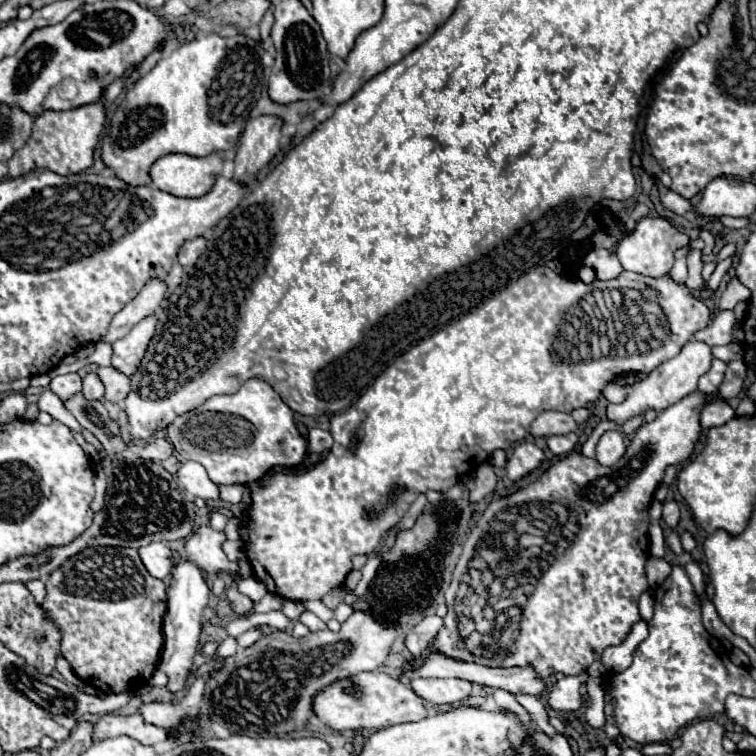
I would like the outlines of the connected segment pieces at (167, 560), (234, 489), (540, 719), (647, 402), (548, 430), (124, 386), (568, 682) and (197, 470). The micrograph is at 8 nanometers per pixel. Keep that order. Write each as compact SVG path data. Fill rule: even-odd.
M149 543L139 549L139 557L147 571L157 579L167 579L173 567L173 553L165 543Z
M221 485L220 489L220 499L229 502L231 504L236 504L241 502L242 495L244 492L244 486L242 485Z
M515 695L515 699L529 711L531 719L535 721L535 725L539 729L543 729L543 733L557 733L555 727L549 723L549 715L547 715L547 709L541 699L531 697L531 695Z
M689 341L681 349L681 353L677 357L673 357L671 361L667 361L667 363L659 365L657 369L653 369L645 379L633 383L629 387L629 393L627 393L627 397L625 397L623 403L609 403L607 405L607 419L613 421L613 423L617 423L617 425L621 425L621 423L625 423L625 421L629 421L629 419L633 419L633 417L637 417L641 413L651 411L651 409L653 411L663 411L663 409L675 405L685 395L695 393L697 379L703 373L709 371L711 359L713 359L713 355L711 355L711 347L709 345L705 345L701 341Z
M547 411L541 413L533 425L531 425L531 435L535 437L549 437L549 435L567 435L577 431L577 423L569 413L561 411Z
M99 367L97 375L105 385L105 399L121 405L125 401L127 393L131 391L129 379L125 375L121 375L119 371L115 371L113 367Z
M583 671L576 676L561 677L555 685L549 687L549 705L557 711L577 711L583 707L583 697L579 685L586 682L588 673Z
M185 461L179 469L177 469L177 479L181 483L181 487L195 495L195 497L201 497L205 501L209 499L219 499L219 489L217 485L207 477L203 465L195 463L195 461Z

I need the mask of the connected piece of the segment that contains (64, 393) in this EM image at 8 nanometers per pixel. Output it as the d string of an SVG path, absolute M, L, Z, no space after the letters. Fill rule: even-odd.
M69 373L69 375L55 377L55 379L51 379L49 389L51 389L53 393L57 393L61 401L67 401L67 399L71 399L75 393L81 391L81 377L79 377L77 373Z

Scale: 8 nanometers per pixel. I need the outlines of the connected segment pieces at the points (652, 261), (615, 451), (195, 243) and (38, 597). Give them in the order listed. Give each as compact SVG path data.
M645 217L637 223L635 231L631 231L629 235L625 235L619 243L617 243L617 257L623 265L623 269L639 273L639 275L647 275L647 277L665 277L673 263L675 263L675 251L681 247L687 247L691 243L691 237L687 237L685 233L679 233L673 225L669 225L663 217Z
M607 431L601 435L597 443L597 461L605 467L615 465L625 453L625 443L623 435L619 431Z
M197 237L197 239L191 239L191 241L185 241L183 247L179 249L177 253L177 261L181 267L191 267L195 265L195 261L199 259L199 255L203 253L207 241L203 237Z
M29 581L29 583L27 583L27 589L29 589L31 595L35 597L35 603L41 605L43 599L45 599L45 585L43 585L43 581Z

